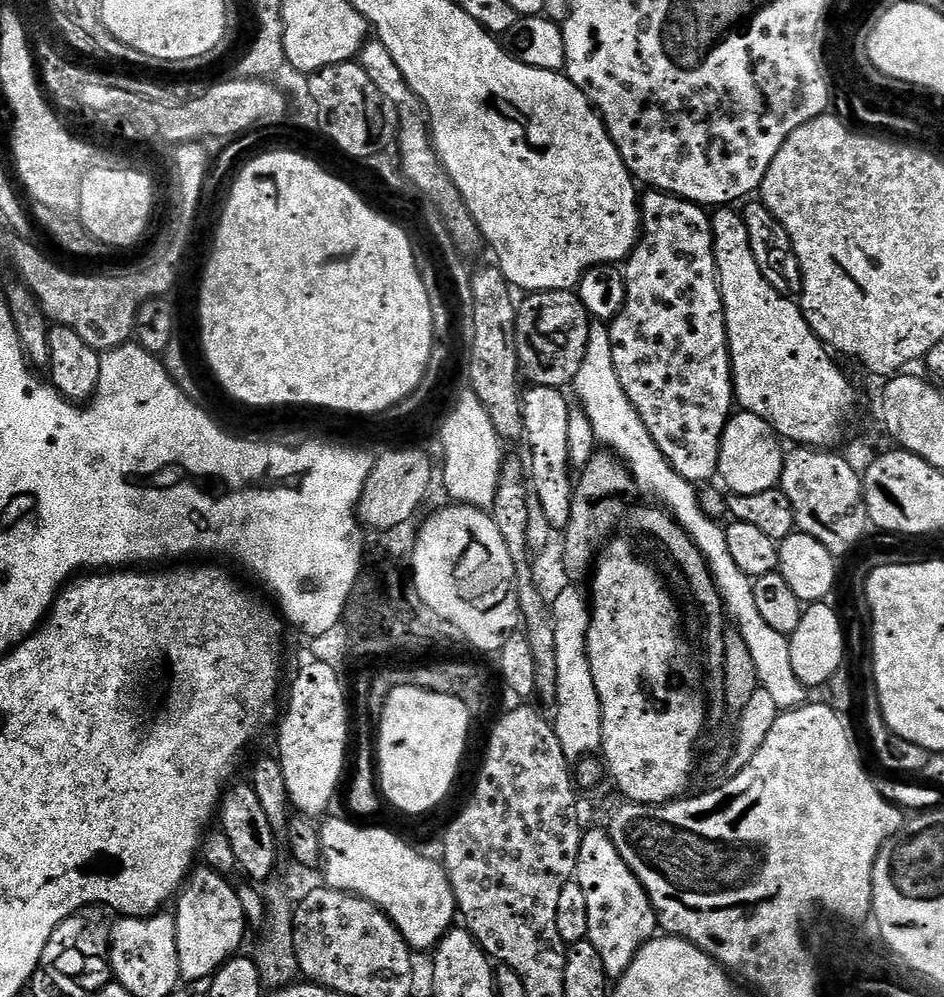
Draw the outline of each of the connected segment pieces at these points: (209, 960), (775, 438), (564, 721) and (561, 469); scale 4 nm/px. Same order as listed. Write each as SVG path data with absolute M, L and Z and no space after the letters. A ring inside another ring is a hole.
M200 866L189 875L182 891L175 897L174 915L181 981L207 981L225 962L241 951L240 943L244 940L246 921L236 888L228 883L225 877L212 868Z
M740 410L729 417L719 448L719 470L723 487L735 496L760 494L779 485L784 469L785 448L781 437L765 419Z
M569 586L563 591L554 603L551 604L554 624L554 647L558 660L558 688L557 700L554 705L554 727L558 734L558 742L562 742L562 750L569 762L579 762L601 751L600 739L602 738L602 718L600 717L600 699L598 690L594 686L594 678L588 661L588 627L592 621L590 600L587 595L579 592L580 588Z
M531 385L525 387L522 392L524 405L524 439L528 444L528 456L532 459L530 464L530 488L536 492L538 500L546 512L546 518L552 524L553 529L562 530L568 524L570 518L570 506L572 505L572 489L574 487L574 472L570 467L570 446L566 446L568 423L570 423L570 401L564 397L565 393L558 388L548 388L546 385Z

